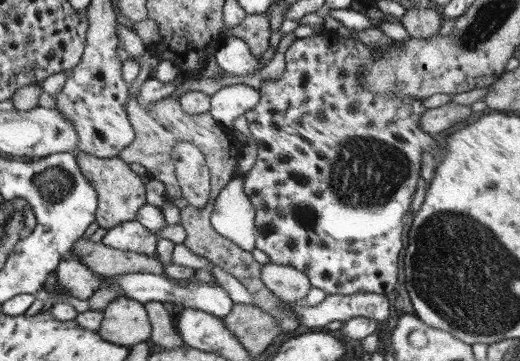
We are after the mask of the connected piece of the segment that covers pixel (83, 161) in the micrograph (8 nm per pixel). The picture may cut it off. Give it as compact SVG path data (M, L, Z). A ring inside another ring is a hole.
M80 150L74 152L76 163L88 181L92 181L92 187L98 195L98 205L95 212L95 220L102 228L110 229L120 223L127 223L136 218L138 209L147 203L146 190L142 183L142 177L130 169L130 166L119 157L99 158L84 154Z

